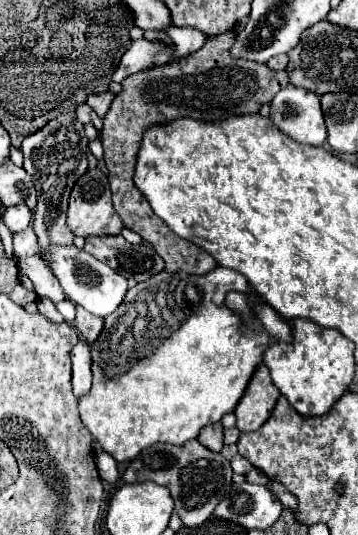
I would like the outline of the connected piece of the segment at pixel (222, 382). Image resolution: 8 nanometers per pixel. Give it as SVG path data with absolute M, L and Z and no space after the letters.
M216 267L204 277L160 271L146 281L146 287L140 287L140 283L132 287L118 311L104 319L104 331L92 343L92 389L80 397L78 409L84 427L118 463L136 459L142 449L154 443L184 445L196 439L202 427L218 423L226 413L234 411L254 369L262 363L264 349L274 339L292 341L286 319L266 303L256 307L264 329L240 333L238 315L224 307L228 291L250 293L252 289L244 277L224 267Z

